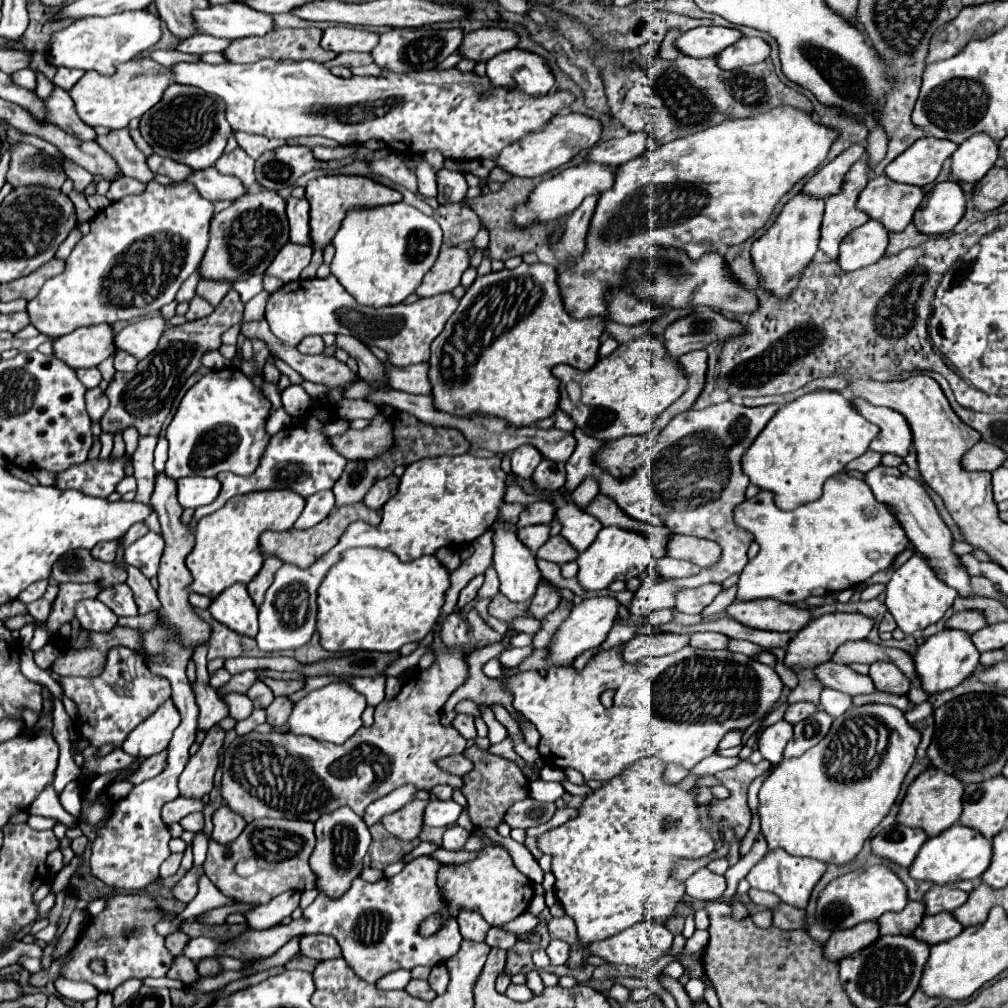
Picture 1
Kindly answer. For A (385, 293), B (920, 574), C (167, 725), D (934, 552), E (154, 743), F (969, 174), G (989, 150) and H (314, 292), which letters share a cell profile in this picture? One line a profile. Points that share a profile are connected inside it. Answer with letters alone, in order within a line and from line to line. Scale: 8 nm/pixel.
A
B
C E
D
F G
H

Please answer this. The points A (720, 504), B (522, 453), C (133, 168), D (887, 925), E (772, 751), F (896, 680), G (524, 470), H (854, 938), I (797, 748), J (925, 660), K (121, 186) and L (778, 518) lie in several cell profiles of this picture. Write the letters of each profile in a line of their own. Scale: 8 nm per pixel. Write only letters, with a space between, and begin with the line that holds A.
A
B G
C
D
E
F
H
I
J
K
L

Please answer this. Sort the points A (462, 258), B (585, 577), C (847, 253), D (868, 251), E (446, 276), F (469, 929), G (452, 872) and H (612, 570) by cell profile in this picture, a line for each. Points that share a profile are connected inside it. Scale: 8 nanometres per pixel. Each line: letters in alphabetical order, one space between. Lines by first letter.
A E
B H
C D
F
G

